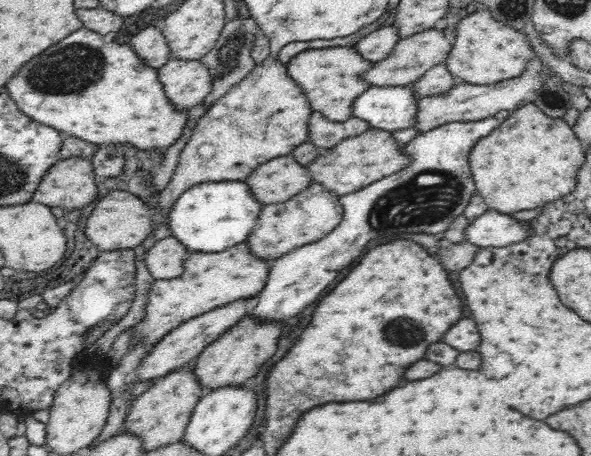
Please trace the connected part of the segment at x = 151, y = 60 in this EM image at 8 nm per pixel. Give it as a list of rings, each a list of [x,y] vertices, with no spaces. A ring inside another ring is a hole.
[[[148,27],[128,39],[132,49],[139,54],[142,61],[150,67],[162,67],[171,57],[171,49],[160,27]]]

